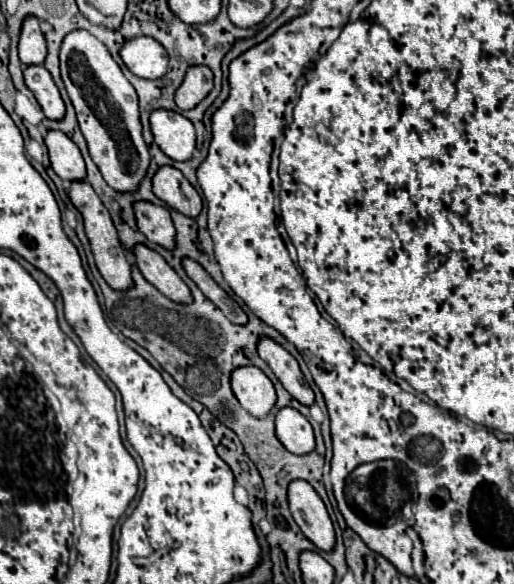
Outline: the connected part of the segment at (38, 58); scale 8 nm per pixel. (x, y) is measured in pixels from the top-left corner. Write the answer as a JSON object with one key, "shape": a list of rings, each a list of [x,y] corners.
{"shape":[[[34,16],[26,18],[22,26],[18,54],[24,66],[40,66],[46,60],[46,38]]]}

